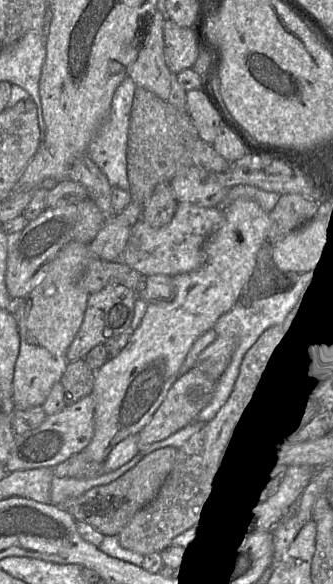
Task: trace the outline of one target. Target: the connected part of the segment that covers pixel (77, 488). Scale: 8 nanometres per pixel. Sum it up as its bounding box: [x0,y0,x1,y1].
[51,453,141,504]

